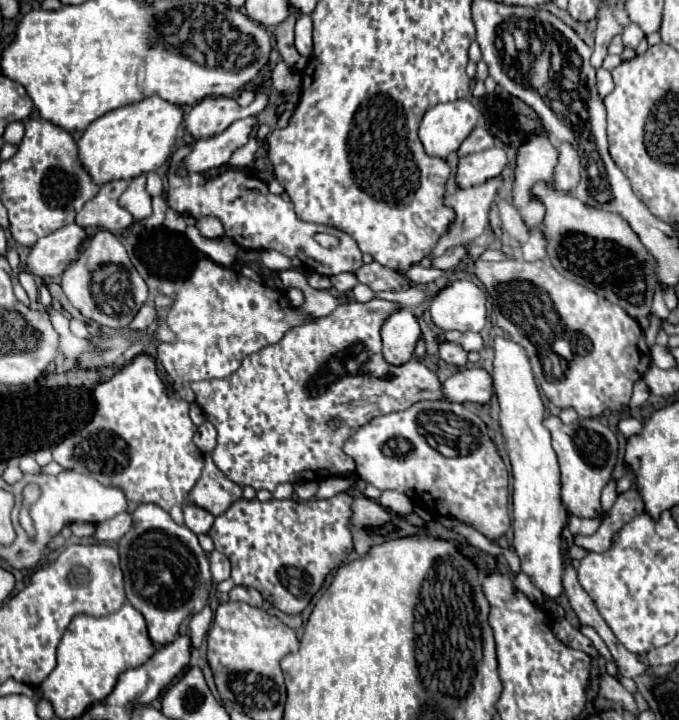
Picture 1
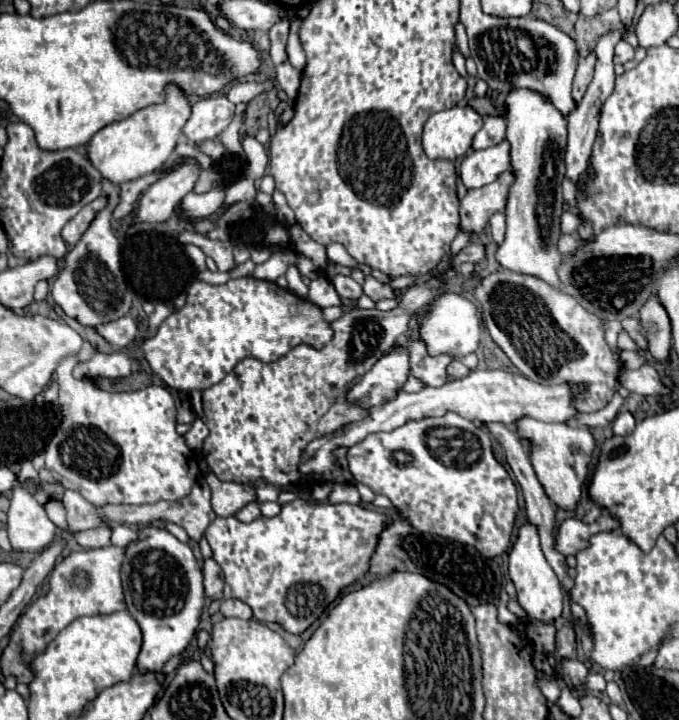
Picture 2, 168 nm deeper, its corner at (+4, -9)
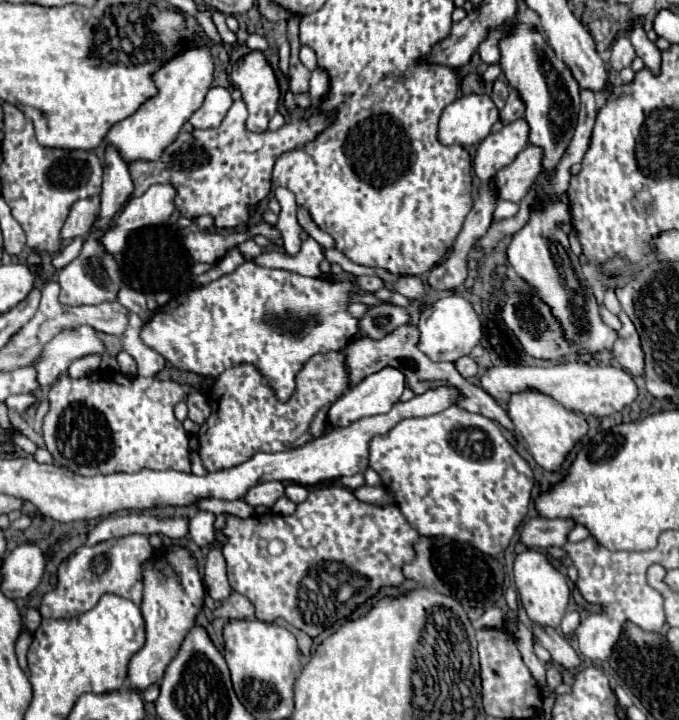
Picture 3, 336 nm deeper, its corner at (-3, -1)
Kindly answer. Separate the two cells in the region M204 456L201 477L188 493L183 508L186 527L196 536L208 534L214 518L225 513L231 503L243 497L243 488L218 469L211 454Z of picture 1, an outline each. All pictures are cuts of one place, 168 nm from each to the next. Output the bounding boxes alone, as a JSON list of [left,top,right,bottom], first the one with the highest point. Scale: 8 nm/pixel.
[[185,454,243,515],[183,502,214,536]]

